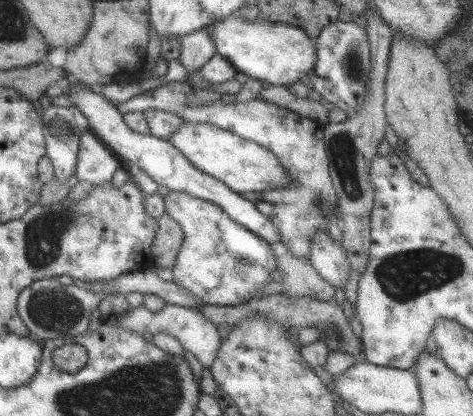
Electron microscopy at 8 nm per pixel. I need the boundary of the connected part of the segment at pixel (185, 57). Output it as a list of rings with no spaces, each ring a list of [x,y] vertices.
[[[205,27],[180,38],[179,61],[189,73],[200,70],[207,61],[210,61],[211,57],[217,54],[216,46]]]

